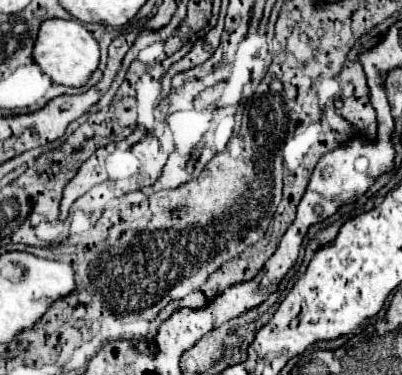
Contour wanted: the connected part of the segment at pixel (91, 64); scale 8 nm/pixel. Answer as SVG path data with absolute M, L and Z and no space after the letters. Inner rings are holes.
M53 18L41 24L41 30L37 34L37 46L33 48L33 60L53 82L81 88L99 68L99 44L81 22Z

